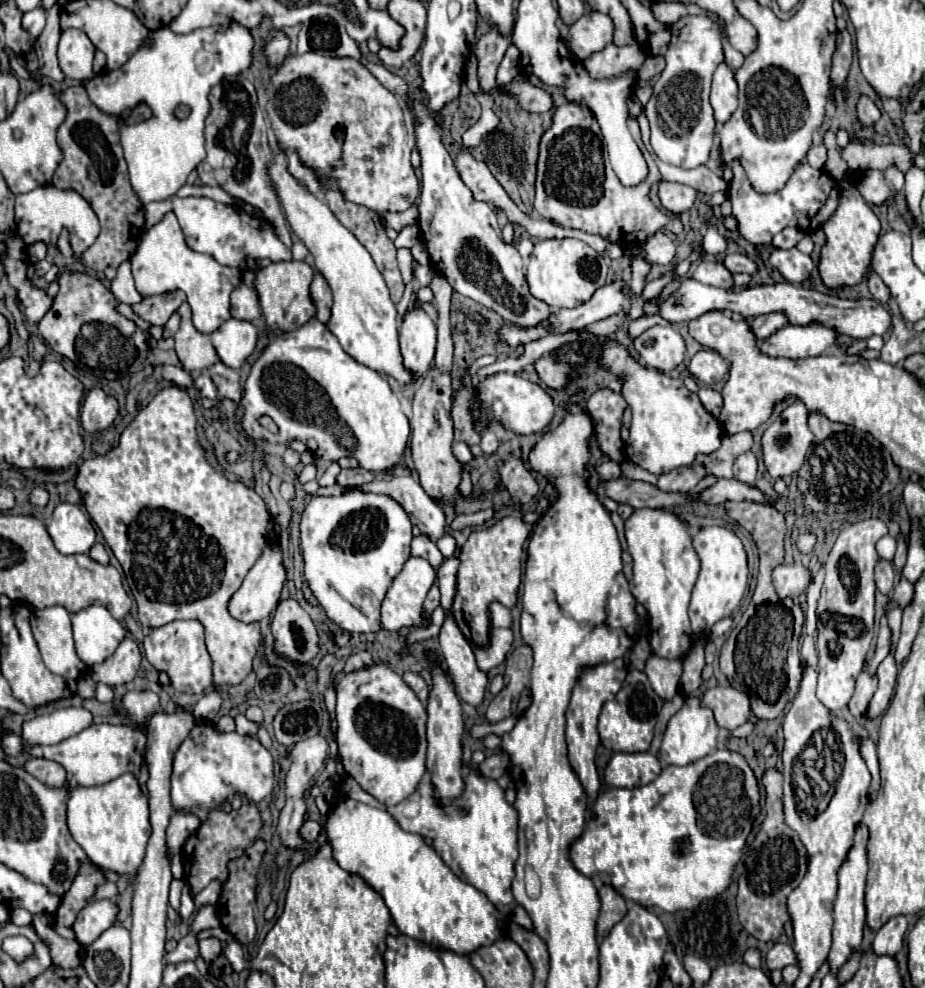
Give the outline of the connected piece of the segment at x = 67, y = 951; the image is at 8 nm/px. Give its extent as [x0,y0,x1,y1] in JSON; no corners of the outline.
[32,913,80,969]

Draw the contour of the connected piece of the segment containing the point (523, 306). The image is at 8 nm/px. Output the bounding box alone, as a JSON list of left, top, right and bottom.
[412,93,550,327]

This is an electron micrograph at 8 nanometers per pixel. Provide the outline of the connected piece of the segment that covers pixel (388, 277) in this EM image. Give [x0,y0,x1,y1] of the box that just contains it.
[326,189,404,303]

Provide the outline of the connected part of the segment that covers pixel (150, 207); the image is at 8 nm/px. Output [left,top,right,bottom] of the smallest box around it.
[144,195,292,269]

